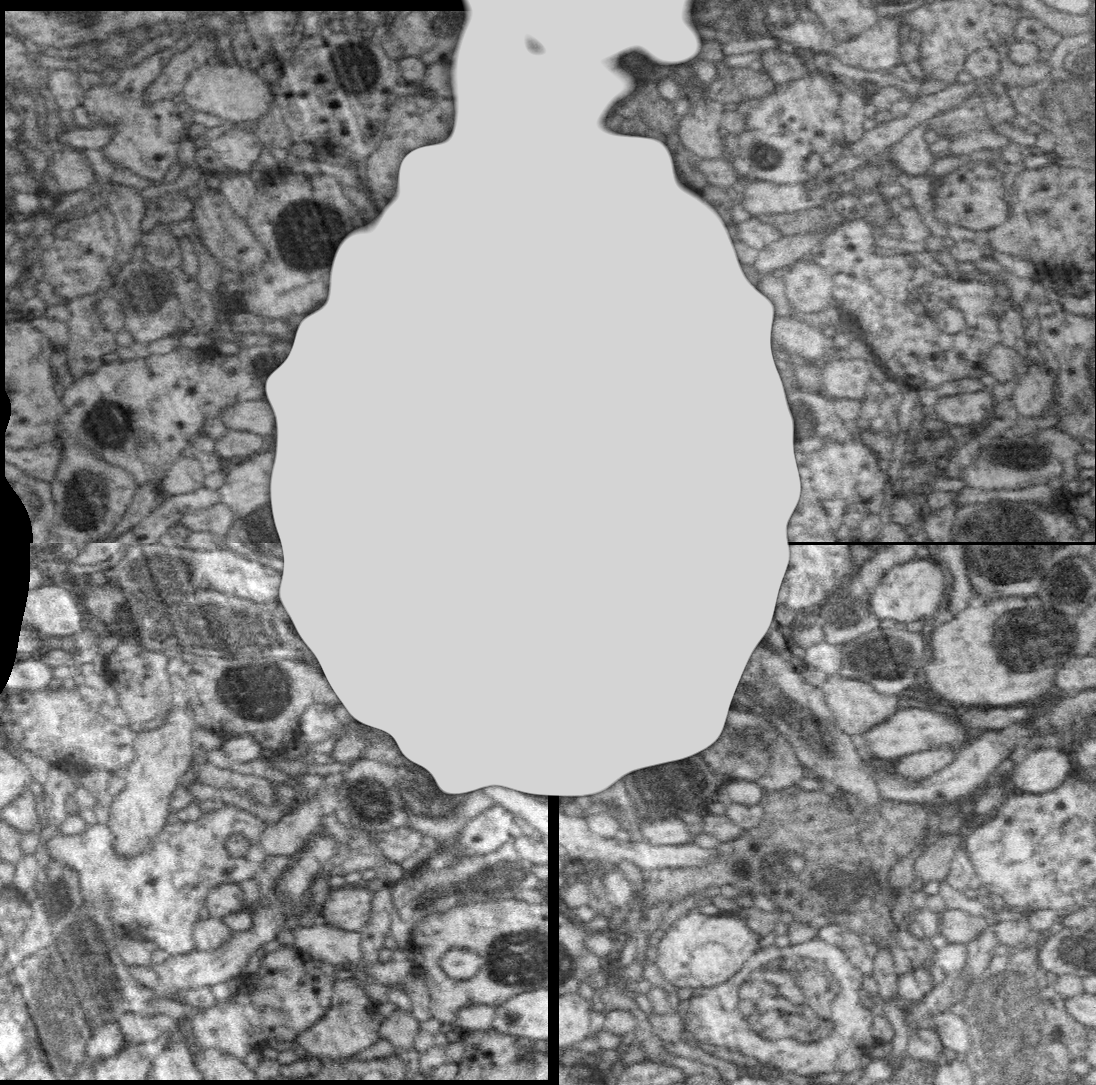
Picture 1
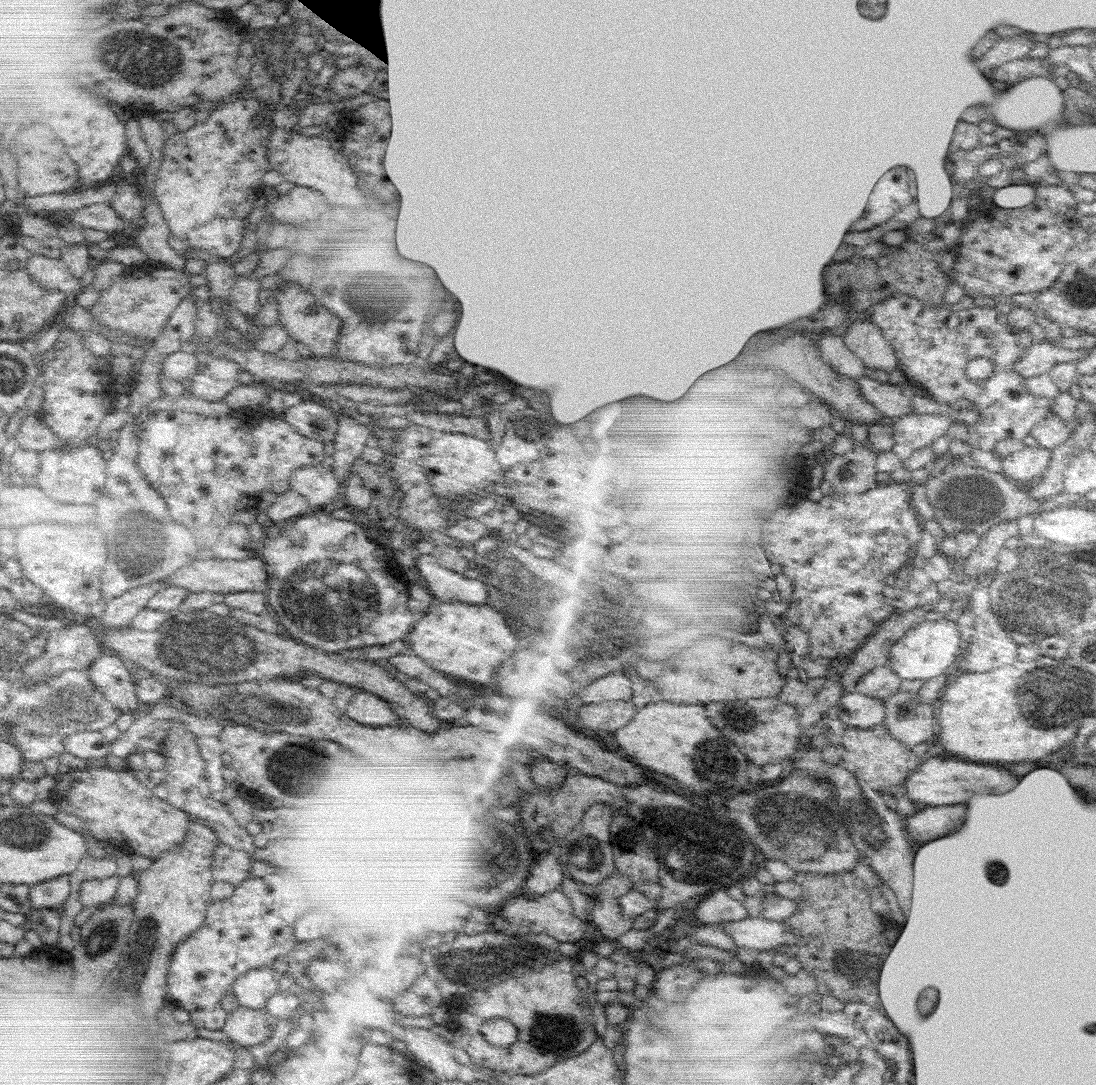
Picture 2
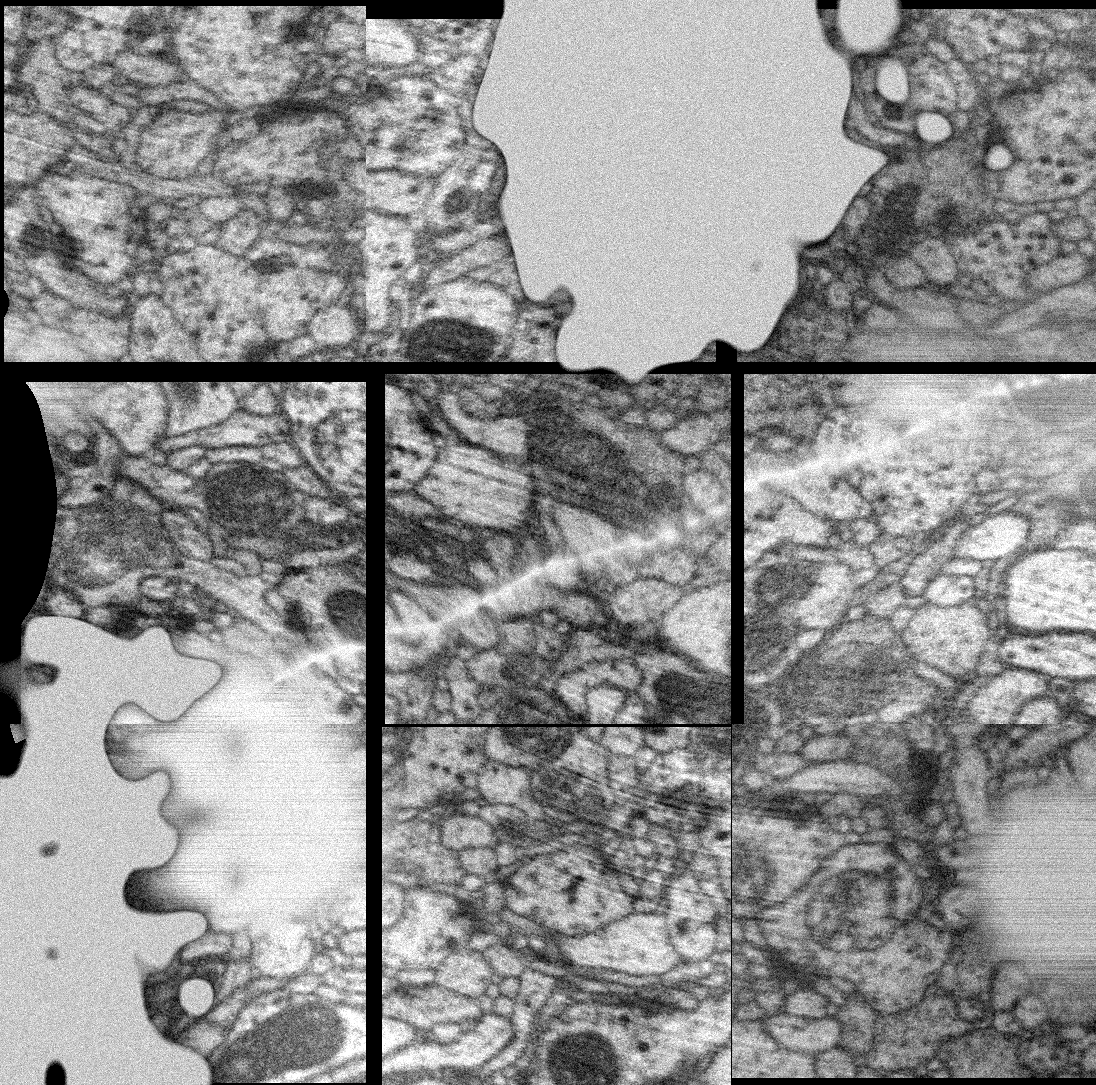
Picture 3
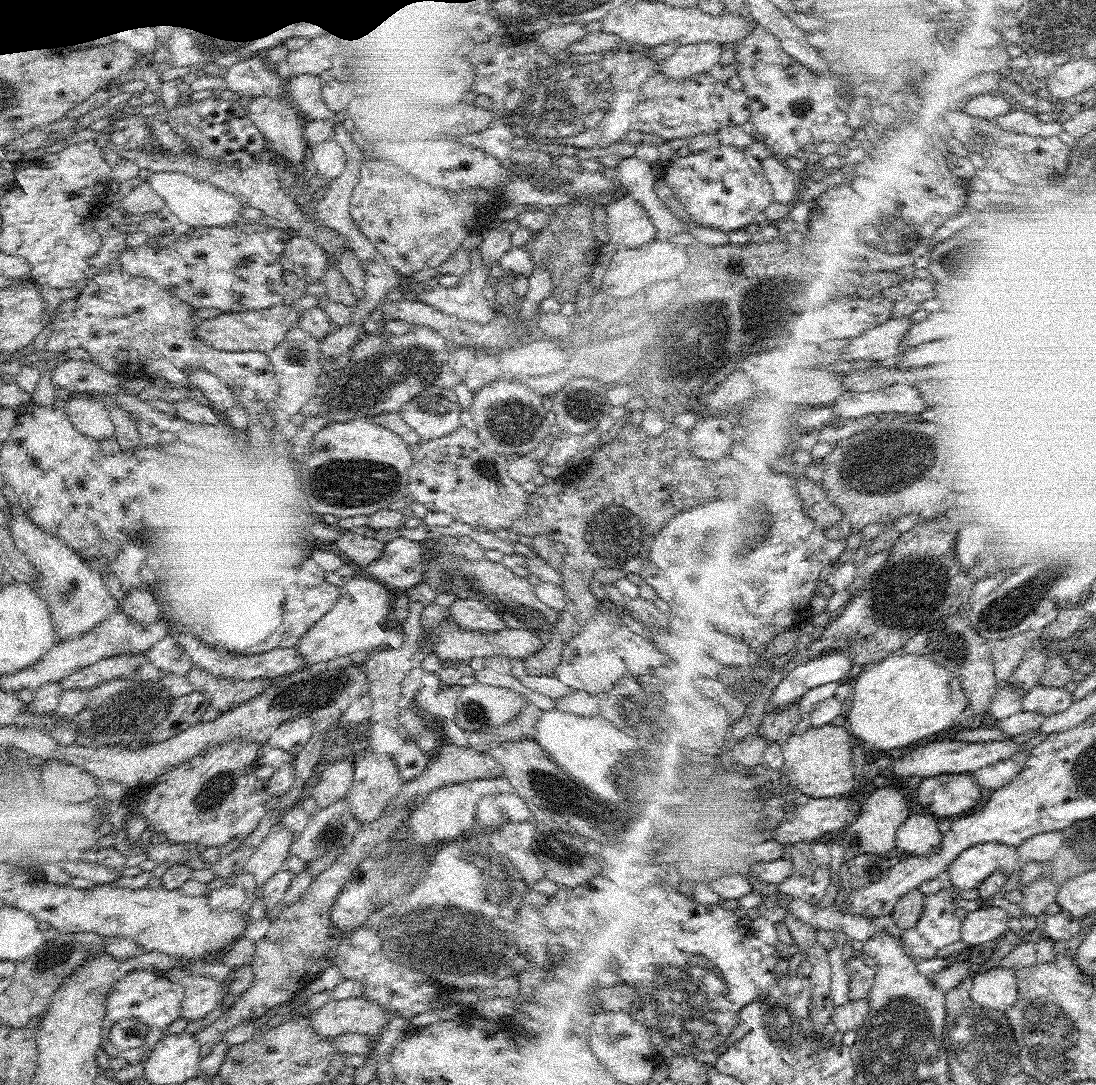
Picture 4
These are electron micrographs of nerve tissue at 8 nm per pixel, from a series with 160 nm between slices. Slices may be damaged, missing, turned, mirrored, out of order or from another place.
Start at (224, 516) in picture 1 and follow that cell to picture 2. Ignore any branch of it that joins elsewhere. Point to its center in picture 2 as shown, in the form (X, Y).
(247, 575)

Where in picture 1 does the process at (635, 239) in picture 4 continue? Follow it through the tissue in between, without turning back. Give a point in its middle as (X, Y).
(699, 132)

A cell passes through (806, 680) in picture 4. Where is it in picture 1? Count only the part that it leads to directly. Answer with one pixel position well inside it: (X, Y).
(911, 593)

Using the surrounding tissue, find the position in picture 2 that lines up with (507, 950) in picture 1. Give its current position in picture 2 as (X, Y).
(544, 1025)

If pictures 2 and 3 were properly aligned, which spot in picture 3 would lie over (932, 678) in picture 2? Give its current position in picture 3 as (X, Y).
(1010, 556)

